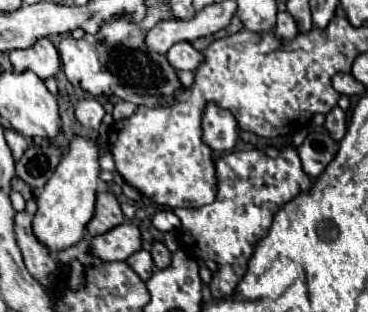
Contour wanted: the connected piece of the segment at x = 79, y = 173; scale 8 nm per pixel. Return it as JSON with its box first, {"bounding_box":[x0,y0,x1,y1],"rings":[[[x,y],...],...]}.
{"bounding_box":[33,136,99,254],"rings":[[[75,136],[69,152],[61,158],[57,170],[47,180],[43,190],[37,194],[37,212],[33,216],[35,238],[51,252],[57,254],[67,246],[75,246],[85,234],[85,226],[93,216],[95,192],[99,180],[99,144],[83,136]]]}

